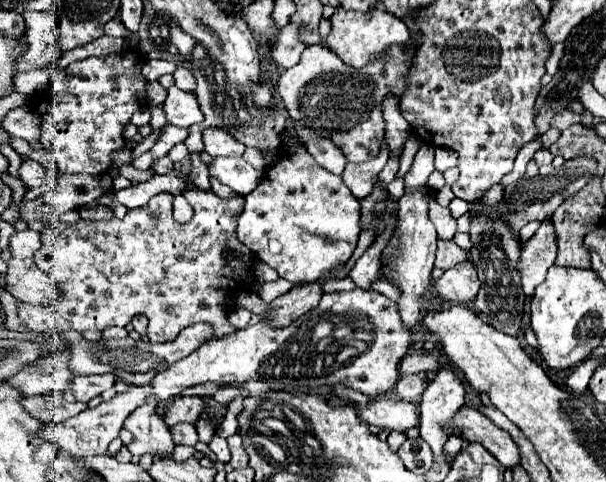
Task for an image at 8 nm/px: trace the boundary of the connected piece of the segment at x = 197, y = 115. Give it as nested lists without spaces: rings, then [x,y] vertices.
[[[175,86],[169,88],[167,100],[163,102],[163,110],[165,110],[167,120],[175,126],[181,126],[181,128],[191,128],[193,124],[203,120],[203,112],[197,104],[195,94],[181,92]]]

